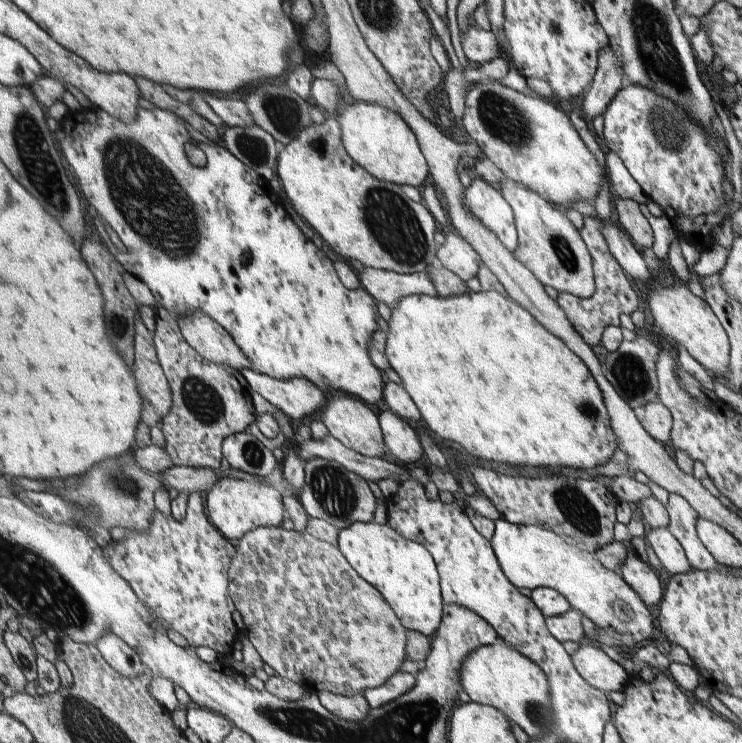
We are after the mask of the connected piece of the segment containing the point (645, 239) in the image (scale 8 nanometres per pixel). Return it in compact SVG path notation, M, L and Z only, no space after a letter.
M619 197L614 202L614 206L616 206L616 214L618 214L617 224L624 234L628 235L630 240L638 246L652 247L654 235L650 223L640 211L640 205L635 200Z

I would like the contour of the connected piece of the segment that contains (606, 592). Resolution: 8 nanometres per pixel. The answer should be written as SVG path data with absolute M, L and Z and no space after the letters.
M498 519L495 522L495 533L490 541L495 555L501 564L505 575L513 581L518 588L534 590L538 587L548 587L562 593L568 600L572 609L576 609L582 616L590 618L600 628L610 627L616 632L630 634L635 642L646 642L654 632L654 618L647 604L640 595L619 575L607 569L598 559L596 553L583 551L576 545L567 543L558 533L552 529L544 529L540 525L517 525L506 519Z

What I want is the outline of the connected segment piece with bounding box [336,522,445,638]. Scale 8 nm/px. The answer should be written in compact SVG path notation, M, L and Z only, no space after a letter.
M374 522L354 523L339 530L337 541L336 546L341 549L346 560L349 560L357 572L382 593L408 630L421 632L429 638L435 634L437 628L441 626L442 618L444 618L445 602L444 594L441 592L441 577L437 571L437 563L433 553L425 545L404 538L401 533L388 524Z

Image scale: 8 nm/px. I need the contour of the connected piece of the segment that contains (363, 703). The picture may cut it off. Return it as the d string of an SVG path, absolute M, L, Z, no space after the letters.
M322 691L316 694L320 701L334 716L350 722L362 722L369 716L371 706L363 694L357 694L353 697L344 695L335 695L328 691Z

